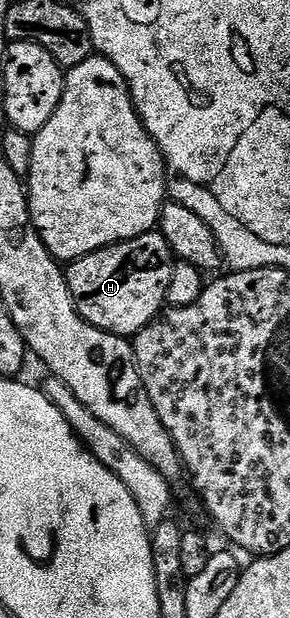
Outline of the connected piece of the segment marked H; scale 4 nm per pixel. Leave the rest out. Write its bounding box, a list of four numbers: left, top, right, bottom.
[65,232,176,340]

